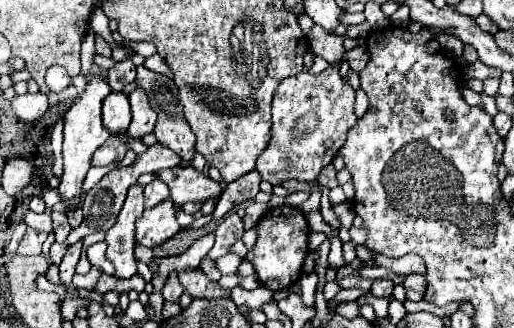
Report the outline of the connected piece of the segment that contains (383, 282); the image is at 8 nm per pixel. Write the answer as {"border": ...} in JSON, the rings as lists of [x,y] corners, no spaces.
{"border":[[[374,279],[370,293],[374,297],[390,297],[392,295],[392,289],[394,289],[394,283],[392,281],[388,281],[388,279]]]}

